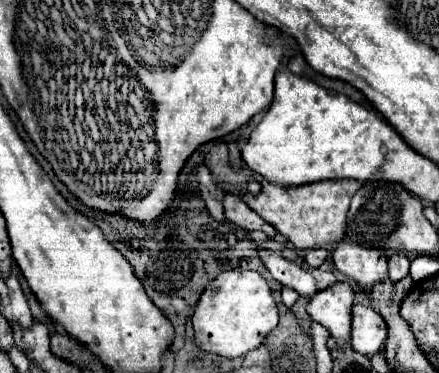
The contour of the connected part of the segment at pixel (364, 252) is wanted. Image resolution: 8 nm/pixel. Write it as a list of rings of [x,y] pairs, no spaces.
[[[341,242],[331,258],[335,268],[355,280],[365,294],[371,294],[371,288],[387,278],[387,256],[383,250]]]

